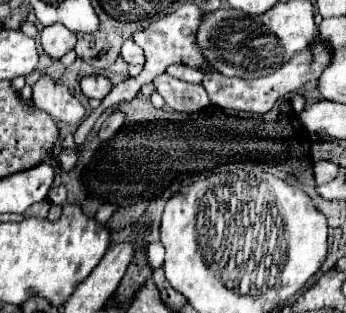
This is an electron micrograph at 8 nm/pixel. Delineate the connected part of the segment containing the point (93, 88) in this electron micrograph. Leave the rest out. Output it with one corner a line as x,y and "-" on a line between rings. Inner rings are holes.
89,75
89,77
83,77
83,93
87,97
97,97
97,99
103,99
105,95
109,95
111,91
111,81
103,75

